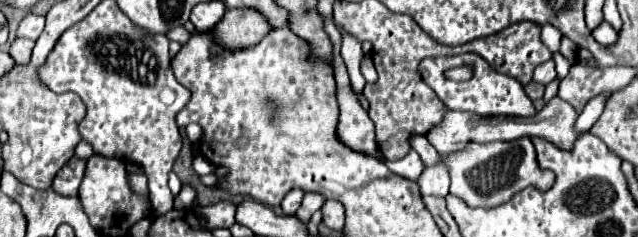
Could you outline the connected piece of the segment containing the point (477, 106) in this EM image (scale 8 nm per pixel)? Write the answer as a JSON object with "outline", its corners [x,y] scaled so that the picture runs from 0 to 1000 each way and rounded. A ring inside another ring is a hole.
{"outline":[[[726,224],[726,232],[713,232],[713,241],[663,249],[660,283],[657,283],[657,308],[660,308],[660,333],[666,333],[666,350],[685,392],[685,409],[707,468],[738,468],[738,477],[748,477],[748,485],[813,485],[813,494],[829,494],[829,485],[842,477],[832,418],[823,401],[820,359],[810,333],[801,333],[795,316],[785,316],[785,308],[773,300],[766,283],[766,266],[751,232]],[[726,274],[741,283],[741,325],[738,333],[713,350],[713,342],[701,342],[694,325],[694,300],[701,300],[707,283],[726,283]],[[766,359],[770,359],[770,376],[766,376]]]}

